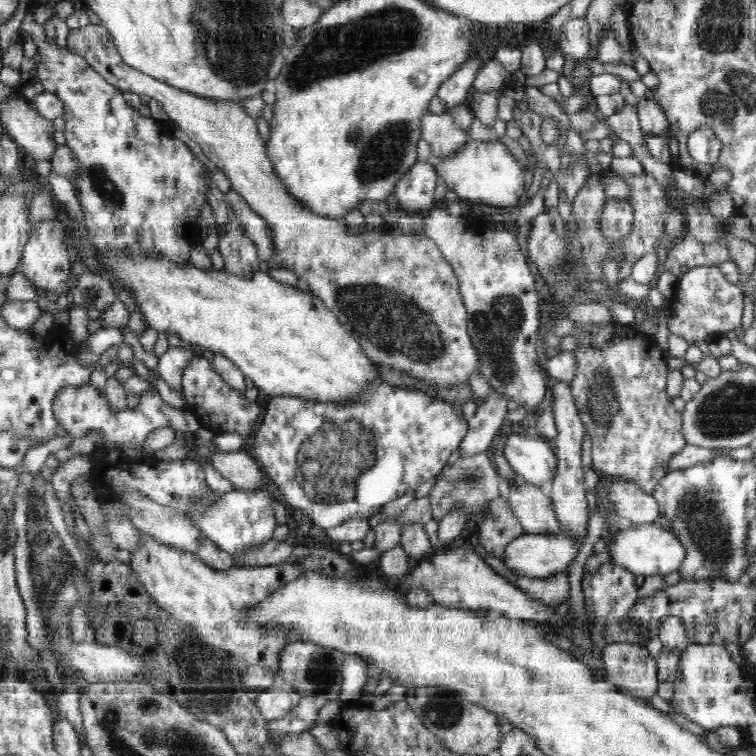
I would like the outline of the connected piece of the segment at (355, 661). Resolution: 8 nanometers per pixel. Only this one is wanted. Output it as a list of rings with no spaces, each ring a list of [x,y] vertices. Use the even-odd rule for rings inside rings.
[[[345,655],[342,662],[342,690],[339,700],[344,704],[356,703],[368,682],[369,666],[361,658]]]

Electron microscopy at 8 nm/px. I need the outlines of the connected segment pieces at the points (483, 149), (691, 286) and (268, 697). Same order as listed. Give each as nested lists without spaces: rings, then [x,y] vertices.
[[[470,138],[458,152],[440,160],[436,173],[441,176],[448,189],[452,189],[461,199],[480,201],[489,205],[507,207],[517,206],[522,200],[526,186],[520,162],[510,153],[501,140],[475,140]]]
[[[700,266],[680,278],[674,308],[668,320],[670,334],[678,335],[688,344],[704,341],[709,335],[724,335],[742,324],[746,296],[738,284],[730,283],[718,267]]]
[[[265,689],[259,690],[254,704],[268,722],[287,716],[293,708],[299,706],[300,699],[301,696],[294,691]]]

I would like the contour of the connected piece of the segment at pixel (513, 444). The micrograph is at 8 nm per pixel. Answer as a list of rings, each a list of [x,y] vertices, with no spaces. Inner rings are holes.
[[[521,430],[514,431],[507,438],[503,453],[523,481],[547,490],[556,474],[557,458],[551,441],[524,437]]]

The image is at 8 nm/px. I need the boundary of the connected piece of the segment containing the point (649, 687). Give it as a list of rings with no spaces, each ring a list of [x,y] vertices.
[[[608,644],[602,662],[607,679],[632,697],[657,694],[658,665],[644,644]]]

